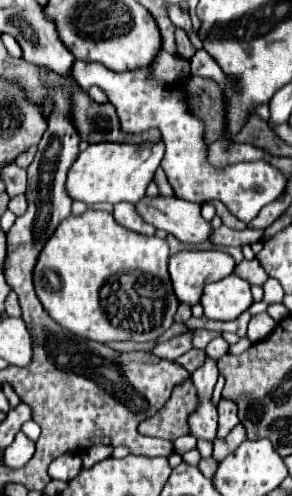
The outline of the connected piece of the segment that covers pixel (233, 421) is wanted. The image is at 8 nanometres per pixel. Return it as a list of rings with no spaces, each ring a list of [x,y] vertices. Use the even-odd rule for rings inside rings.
[[[222,398],[218,402],[218,438],[224,438],[240,420],[238,420],[238,406],[232,400]]]

